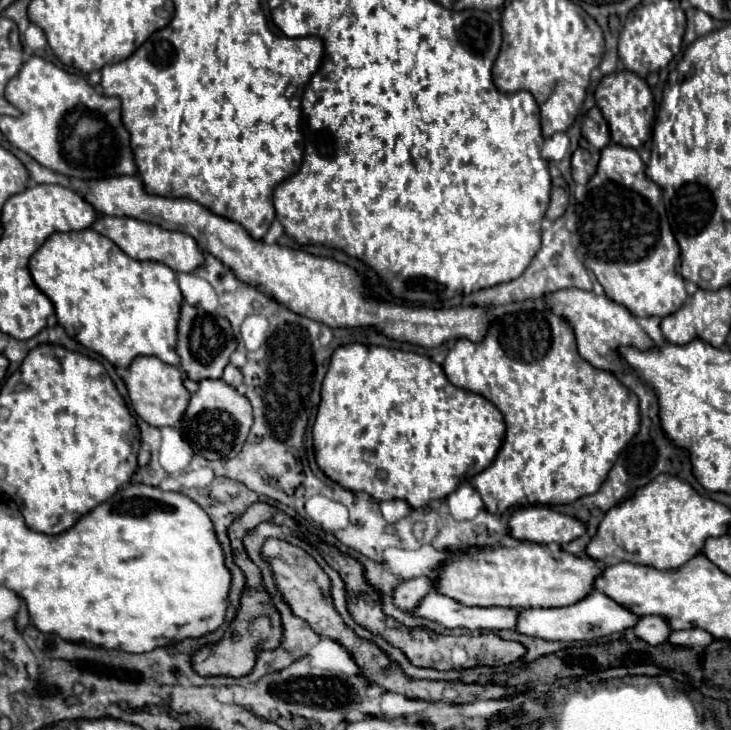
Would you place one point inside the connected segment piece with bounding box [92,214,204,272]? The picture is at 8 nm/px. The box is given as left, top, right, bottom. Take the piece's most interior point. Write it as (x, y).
(143, 241)

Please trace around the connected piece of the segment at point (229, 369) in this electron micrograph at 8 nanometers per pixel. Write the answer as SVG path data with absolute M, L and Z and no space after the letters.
M228 364L226 368L224 368L224 374L222 374L222 380L228 384L228 386L232 386L232 388L238 388L240 384L242 384L242 374L240 374L240 370L236 368L236 366L232 366L232 364Z

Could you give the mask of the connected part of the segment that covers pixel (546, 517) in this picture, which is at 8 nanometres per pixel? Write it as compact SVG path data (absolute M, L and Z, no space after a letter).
M526 506L514 510L506 528L512 538L536 544L568 544L586 532L586 526L580 520L558 514L546 506Z

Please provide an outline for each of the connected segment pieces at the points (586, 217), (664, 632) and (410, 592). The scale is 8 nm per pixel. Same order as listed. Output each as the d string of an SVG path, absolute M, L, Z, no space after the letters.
M610 144L602 150L598 170L588 182L586 208L580 214L580 236L586 248L586 268L596 274L606 296L622 306L626 306L636 318L646 316L670 316L688 298L684 288L684 278L680 274L680 248L670 230L666 210L662 204L660 188L646 176L646 166L634 148L622 148Z
M640 616L630 630L634 632L636 638L652 646L666 642L666 636L670 636L672 632L670 628L666 628L666 622L660 616Z
M426 576L422 578L410 578L410 580L402 580L392 594L392 602L398 608L410 608L410 604L418 604L418 600L422 600L422 596L426 596L426 592L430 592L430 580L426 580Z

